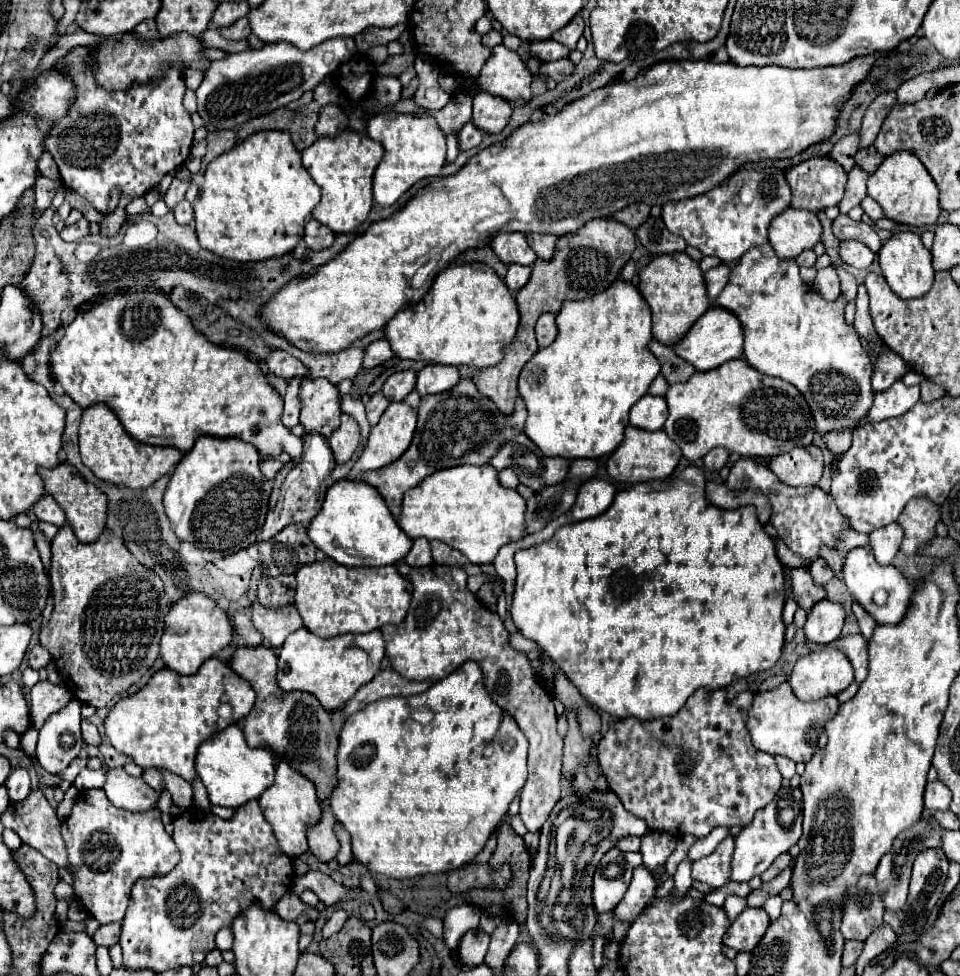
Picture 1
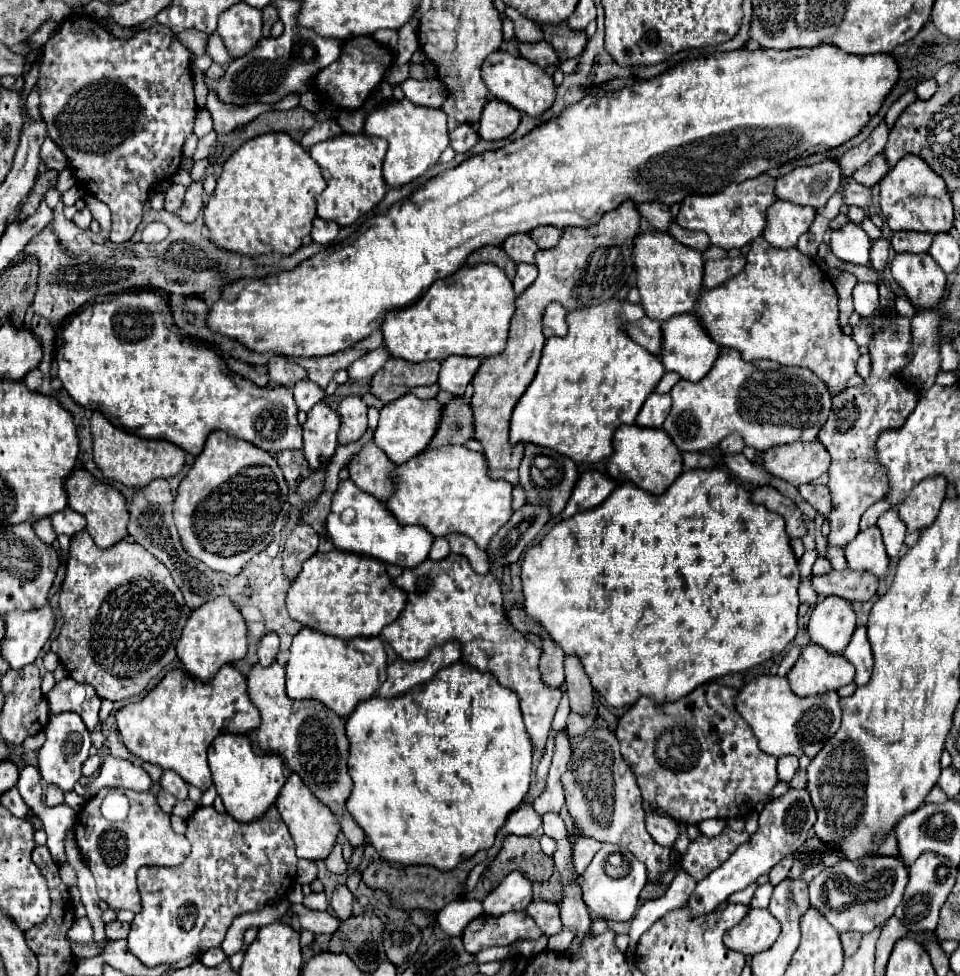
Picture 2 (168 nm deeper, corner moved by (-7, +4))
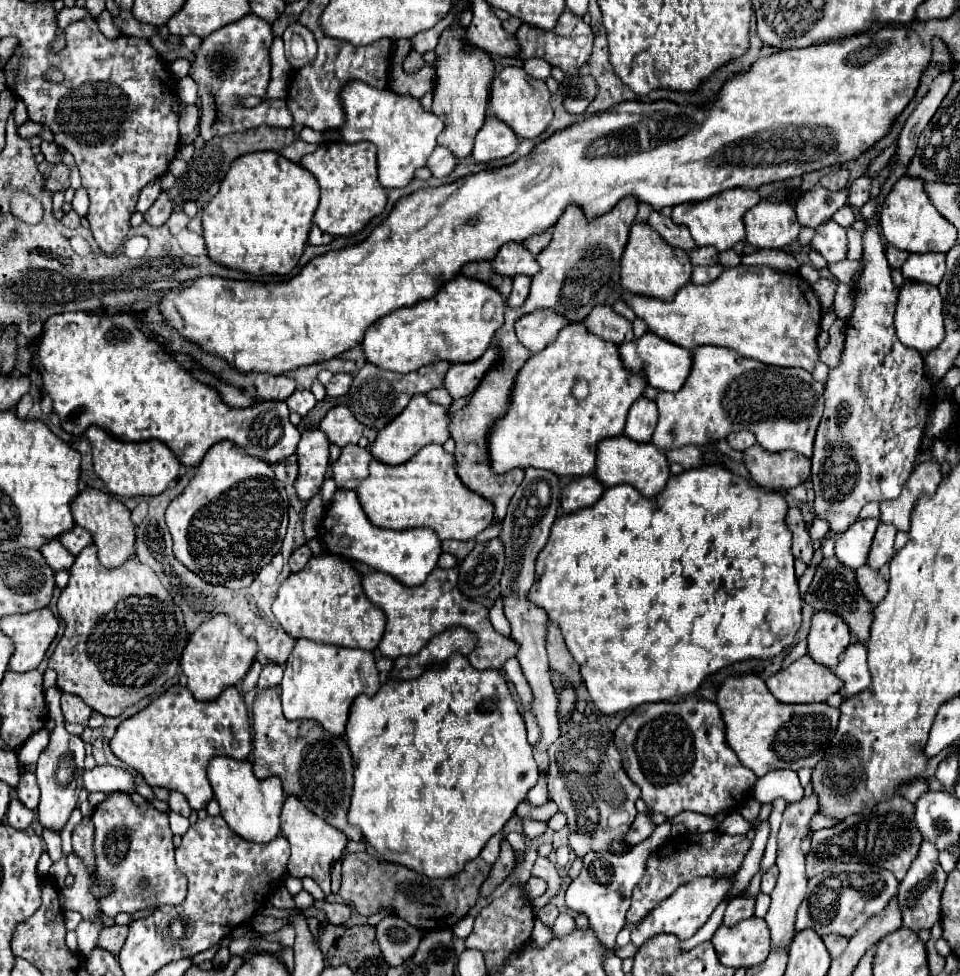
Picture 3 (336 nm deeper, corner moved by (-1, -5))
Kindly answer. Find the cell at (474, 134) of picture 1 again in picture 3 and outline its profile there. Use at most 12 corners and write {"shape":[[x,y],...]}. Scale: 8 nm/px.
{"shape":[[438,145],[428,159],[434,177],[448,175],[458,163],[448,147]]}

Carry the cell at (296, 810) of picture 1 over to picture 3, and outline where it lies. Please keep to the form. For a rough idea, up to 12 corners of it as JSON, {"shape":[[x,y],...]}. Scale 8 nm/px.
{"shape":[[286,797],[280,829],[288,873],[330,895],[330,867],[348,843],[300,799]]}

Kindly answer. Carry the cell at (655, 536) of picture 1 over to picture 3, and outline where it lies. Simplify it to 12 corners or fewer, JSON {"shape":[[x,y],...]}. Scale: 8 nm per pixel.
{"shape":[[782,495],[562,515],[530,603],[602,713],[792,645]]}

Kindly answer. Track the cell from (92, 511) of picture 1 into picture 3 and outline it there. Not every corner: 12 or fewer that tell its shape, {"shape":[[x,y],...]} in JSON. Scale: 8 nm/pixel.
{"shape":[[100,489],[72,499],[74,523],[90,531],[104,567],[134,553],[128,507]]}

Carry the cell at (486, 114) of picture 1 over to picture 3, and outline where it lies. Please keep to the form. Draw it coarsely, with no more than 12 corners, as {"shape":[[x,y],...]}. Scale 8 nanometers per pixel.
{"shape":[[492,117],[478,131],[472,157],[478,163],[508,157],[518,137]]}

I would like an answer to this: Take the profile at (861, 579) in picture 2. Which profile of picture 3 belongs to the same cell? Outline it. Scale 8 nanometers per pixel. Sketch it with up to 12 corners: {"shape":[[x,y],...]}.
{"shape":[[868,565],[856,571],[858,589],[878,605],[888,585],[878,571]]}

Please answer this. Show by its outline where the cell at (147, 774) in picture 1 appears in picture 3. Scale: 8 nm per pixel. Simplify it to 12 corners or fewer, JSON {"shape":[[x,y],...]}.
{"shape":[[170,791],[168,805],[174,813],[190,815],[190,805],[184,795]]}

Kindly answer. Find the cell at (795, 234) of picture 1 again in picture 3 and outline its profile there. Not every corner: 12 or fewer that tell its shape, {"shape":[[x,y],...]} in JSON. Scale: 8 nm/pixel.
{"shape":[[764,199],[744,213],[746,241],[782,249],[796,241],[790,201]]}

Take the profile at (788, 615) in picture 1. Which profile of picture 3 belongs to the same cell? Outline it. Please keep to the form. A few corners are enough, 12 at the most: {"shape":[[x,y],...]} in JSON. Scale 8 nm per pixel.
{"shape":[[815,518],[809,530],[811,542],[821,540],[829,531],[824,519]]}

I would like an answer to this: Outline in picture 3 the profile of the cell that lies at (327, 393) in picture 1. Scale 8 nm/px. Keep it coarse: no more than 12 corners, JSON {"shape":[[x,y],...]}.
{"shape":[[306,429],[298,443],[296,493],[308,501],[328,471],[330,441]]}

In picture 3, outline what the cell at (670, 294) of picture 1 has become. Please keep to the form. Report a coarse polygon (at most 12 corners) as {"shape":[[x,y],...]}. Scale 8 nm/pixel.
{"shape":[[634,223],[620,285],[670,301],[690,283],[688,253]]}

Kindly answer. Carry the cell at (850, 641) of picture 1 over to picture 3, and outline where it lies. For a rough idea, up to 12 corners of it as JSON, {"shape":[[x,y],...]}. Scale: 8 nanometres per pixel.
{"shape":[[846,647],[834,673],[844,681],[840,693],[856,695],[872,681],[866,647]]}

